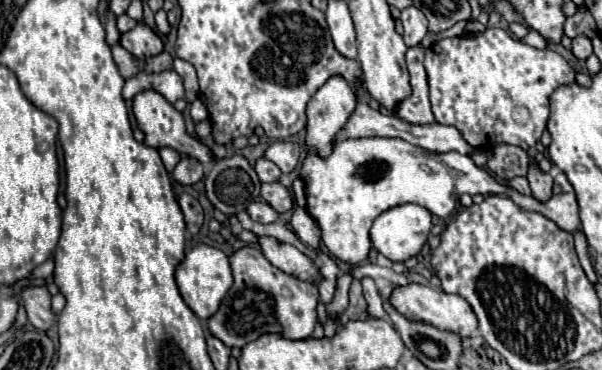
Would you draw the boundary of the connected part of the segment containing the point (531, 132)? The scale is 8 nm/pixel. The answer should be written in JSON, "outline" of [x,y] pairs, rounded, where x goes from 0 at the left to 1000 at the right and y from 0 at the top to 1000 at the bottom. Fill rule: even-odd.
{"outline":[[[809,76],[796,97],[759,97],[723,114],[709,130],[706,189],[723,330],[756,341],[776,389],[792,405],[816,405],[826,389],[852,389],[869,405],[885,400],[895,384],[912,319],[912,254],[925,232],[955,216],[955,189],[932,146],[912,130],[882,130],[832,76]]]}

